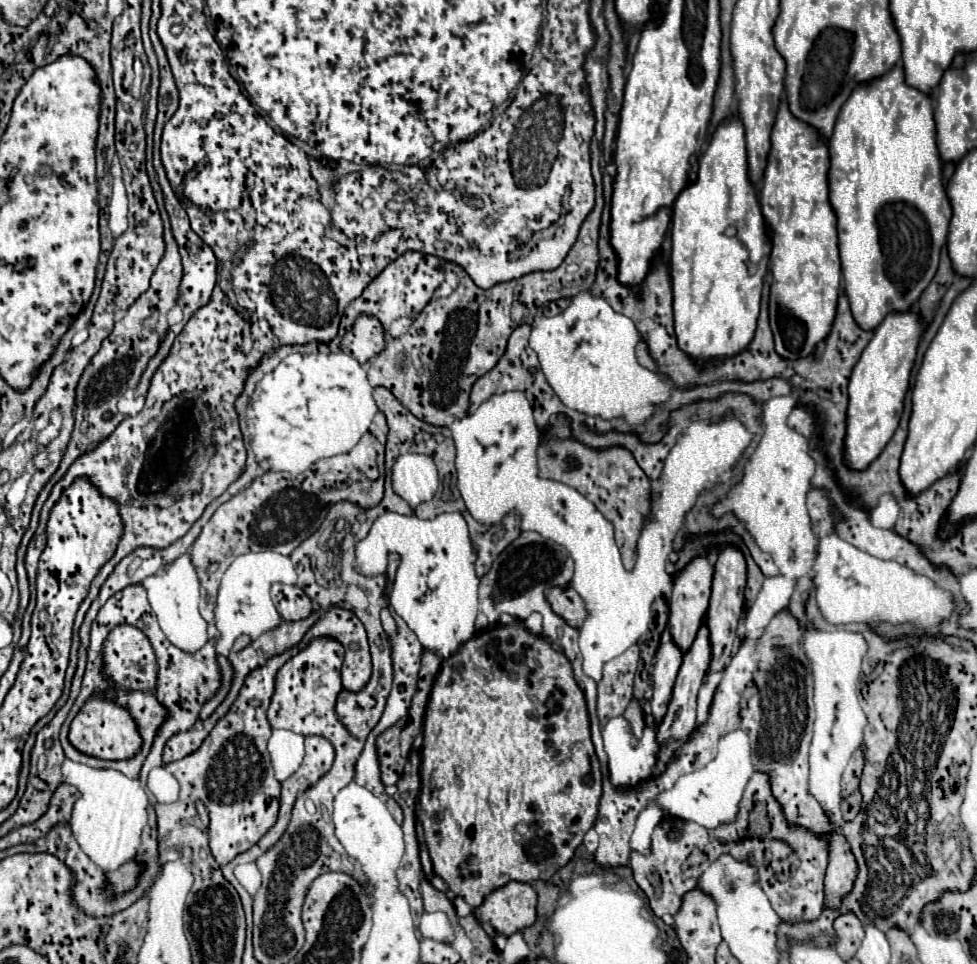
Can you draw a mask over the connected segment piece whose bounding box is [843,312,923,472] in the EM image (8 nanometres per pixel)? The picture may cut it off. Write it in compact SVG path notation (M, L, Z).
M915 312L889 314L873 332L871 342L863 350L849 378L847 432L843 438L843 464L855 472L863 472L883 452L891 440L901 412L903 398L909 386L909 374L915 362L917 344L921 338L921 316Z

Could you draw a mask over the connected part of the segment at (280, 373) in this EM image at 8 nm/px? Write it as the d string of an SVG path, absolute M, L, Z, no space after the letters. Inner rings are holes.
M291 354L279 368L267 374L257 392L251 396L251 406L247 410L249 428L253 436L253 450L257 462L265 464L269 470L299 474L311 468L319 458L329 458L343 454L359 442L359 436L367 432L373 416L377 414L371 384L363 366L349 354Z

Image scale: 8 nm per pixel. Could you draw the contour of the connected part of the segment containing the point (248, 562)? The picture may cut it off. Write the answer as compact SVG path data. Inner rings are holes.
M275 552L243 554L229 566L227 572L229 574L225 574L225 582L239 582L239 584L235 584L233 592L225 592L225 582L221 582L217 602L227 600L227 602L237 602L237 604L249 604L249 618L253 618L253 638L259 638L261 634L275 630L283 622L283 618L271 600L269 588L271 588L271 582L285 582L285 584L297 582L297 574L295 574L291 560L287 556L275 554Z

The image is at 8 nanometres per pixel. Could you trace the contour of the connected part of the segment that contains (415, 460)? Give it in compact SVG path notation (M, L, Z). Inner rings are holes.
M403 454L393 466L393 490L405 500L431 500L439 486L437 468L425 454Z

